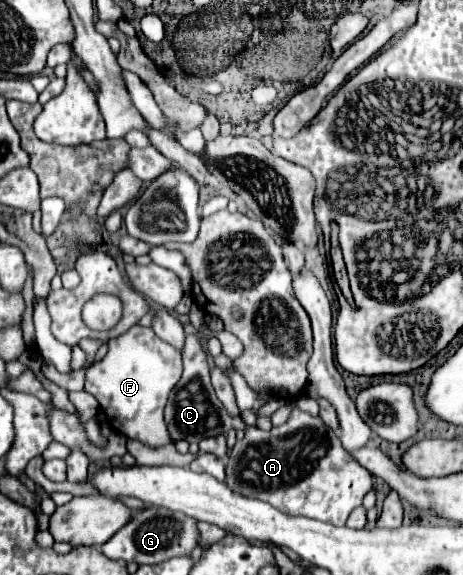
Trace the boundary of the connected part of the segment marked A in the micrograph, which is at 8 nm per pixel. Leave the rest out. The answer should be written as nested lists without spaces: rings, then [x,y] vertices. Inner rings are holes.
[[[294,400],[290,402],[292,416],[286,424],[260,430],[256,426],[246,424],[246,436],[242,442],[236,442],[232,452],[228,454],[226,464],[226,486],[232,488],[232,492],[238,492],[246,498],[256,498],[272,504],[280,512],[294,514],[294,516],[306,516],[320,522],[328,522],[334,526],[344,526],[350,512],[362,504],[364,494],[374,486],[374,476],[362,468],[354,456],[342,448],[342,442],[334,434],[332,428],[328,428],[320,418],[314,418],[302,410],[296,408]]]

